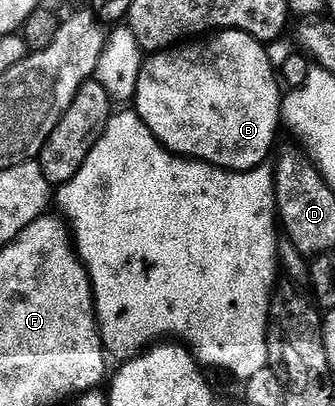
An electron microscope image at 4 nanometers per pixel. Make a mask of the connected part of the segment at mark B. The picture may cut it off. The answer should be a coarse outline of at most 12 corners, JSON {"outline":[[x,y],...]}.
{"outline":[[261,42],[161,49],[134,112],[165,149],[256,169],[282,129]]}

